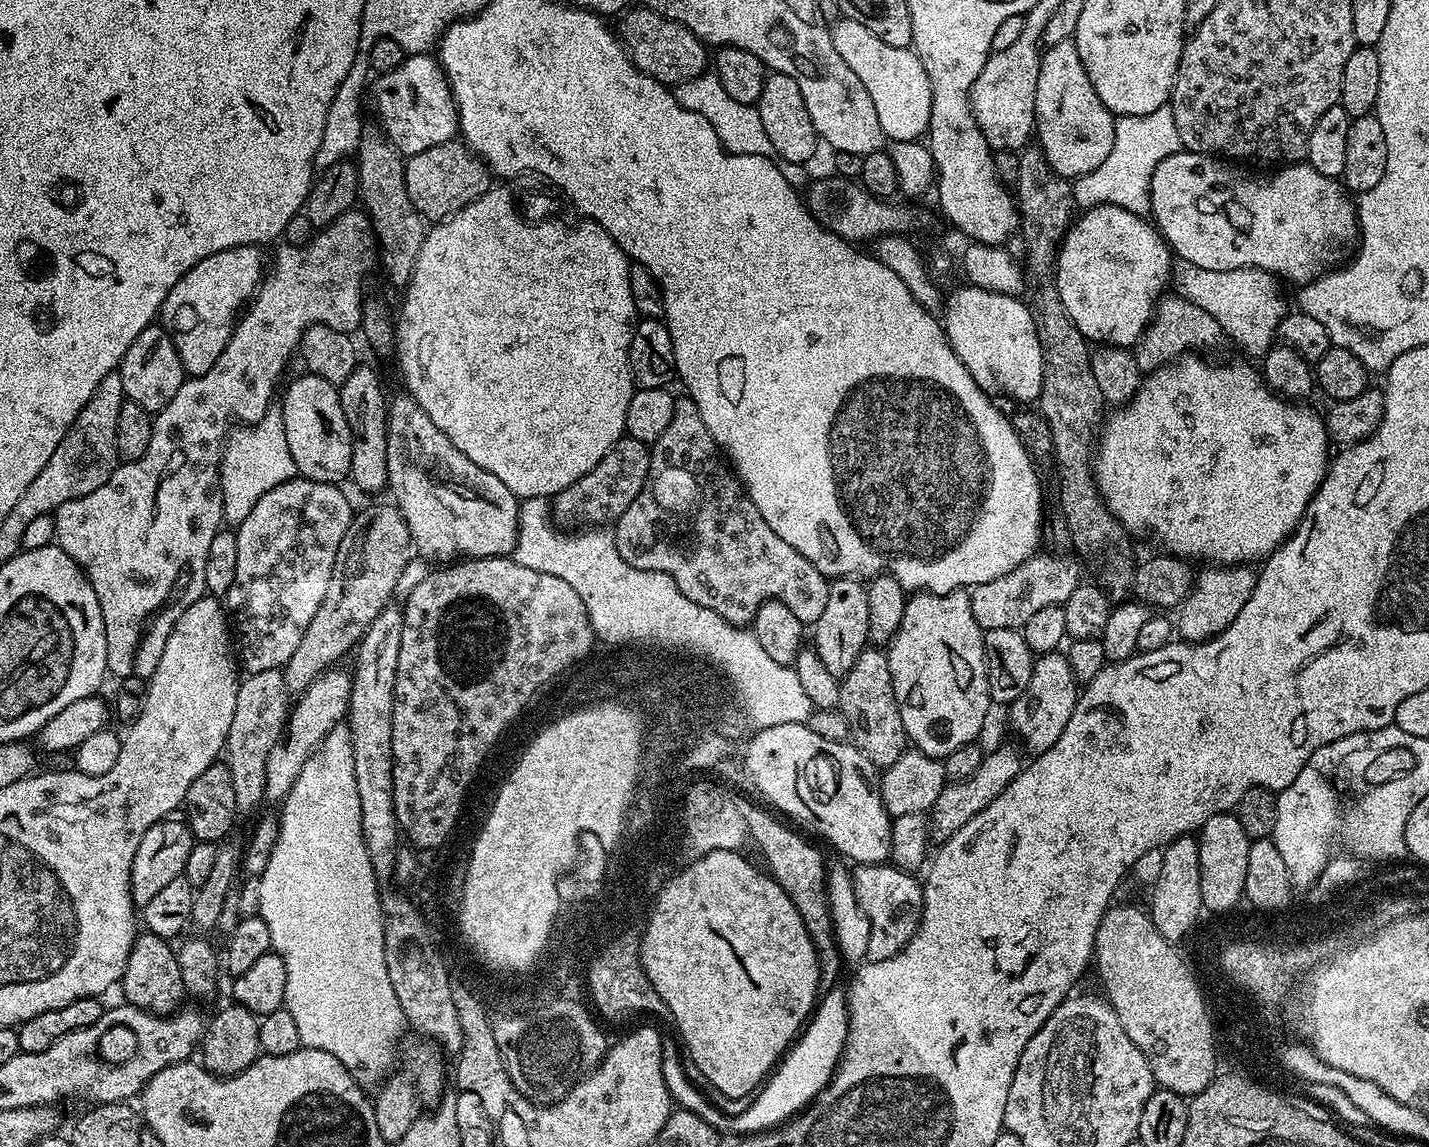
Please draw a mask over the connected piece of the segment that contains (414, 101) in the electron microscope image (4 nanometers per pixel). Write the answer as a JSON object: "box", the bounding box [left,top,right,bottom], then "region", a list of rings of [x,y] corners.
{"box":[375,55,457,157],"region":[[[405,55],[404,61],[394,70],[377,75],[375,79],[379,123],[388,143],[396,147],[401,157],[419,154],[457,135],[456,103],[435,55]]]}

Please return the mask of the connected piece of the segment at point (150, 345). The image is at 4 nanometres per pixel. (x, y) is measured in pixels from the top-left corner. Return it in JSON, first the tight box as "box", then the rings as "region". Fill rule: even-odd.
{"box":[118,322,186,414],"region":[[[156,322],[149,324],[146,330],[142,330],[142,334],[138,334],[138,338],[134,338],[134,342],[130,342],[130,350],[126,350],[118,371],[125,397],[138,402],[142,410],[153,414],[167,406],[170,398],[178,394],[178,386],[182,386],[186,379],[178,352],[174,350],[174,342],[170,342],[170,334]]]}

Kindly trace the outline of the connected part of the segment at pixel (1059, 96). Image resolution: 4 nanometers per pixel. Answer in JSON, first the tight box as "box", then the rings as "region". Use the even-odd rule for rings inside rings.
{"box":[1034,39,1116,178],"region":[[[1075,39],[1063,40],[1045,47],[1040,58],[1038,70],[1038,90],[1036,91],[1036,126],[1034,129],[1038,147],[1044,151],[1044,157],[1059,176],[1075,178],[1090,174],[1102,162],[1106,162],[1106,154],[1110,154],[1110,146],[1114,146],[1114,130],[1116,120],[1114,113],[1098,98],[1090,78],[1086,74],[1086,66],[1082,66],[1082,58],[1078,58],[1078,46]]]}

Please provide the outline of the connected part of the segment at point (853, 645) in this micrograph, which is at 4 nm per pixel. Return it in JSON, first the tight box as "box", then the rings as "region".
{"box":[814,578,870,678],"region":[[[836,578],[828,585],[826,610],[814,625],[816,641],[814,647],[822,666],[831,676],[842,678],[858,662],[858,654],[869,647],[870,602],[867,587],[856,578]]]}

